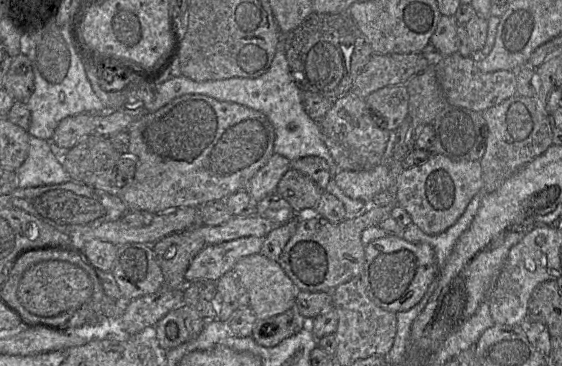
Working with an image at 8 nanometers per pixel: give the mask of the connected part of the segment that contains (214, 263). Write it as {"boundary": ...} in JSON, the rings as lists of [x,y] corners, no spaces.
{"boundary":[[[249,236],[220,244],[206,245],[189,265],[185,273],[186,284],[197,280],[216,282],[224,274],[232,272],[234,265],[241,258],[260,253],[263,241],[264,237]]]}

